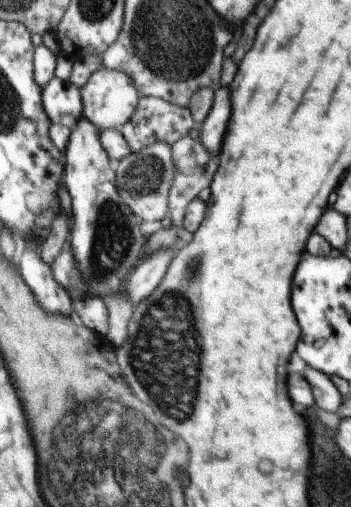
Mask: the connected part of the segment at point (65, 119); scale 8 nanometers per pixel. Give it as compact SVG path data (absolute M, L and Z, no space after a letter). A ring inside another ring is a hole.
M52 77L42 88L42 107L52 124L66 125L74 131L82 116L81 93L69 79Z

